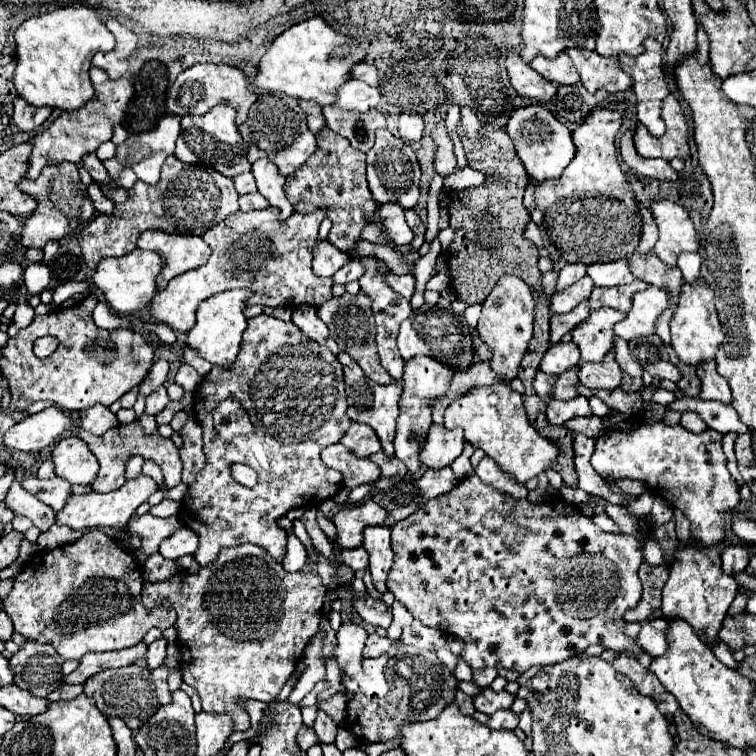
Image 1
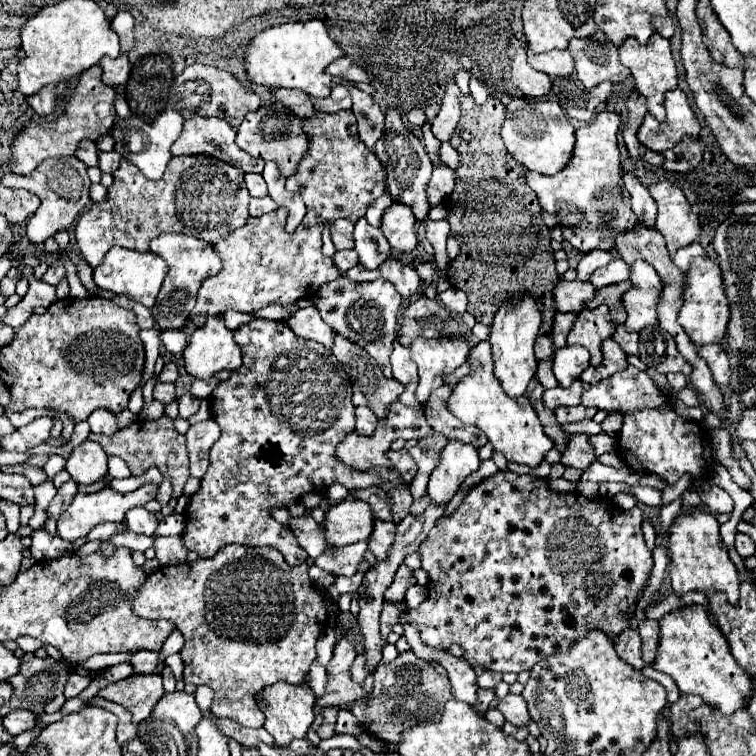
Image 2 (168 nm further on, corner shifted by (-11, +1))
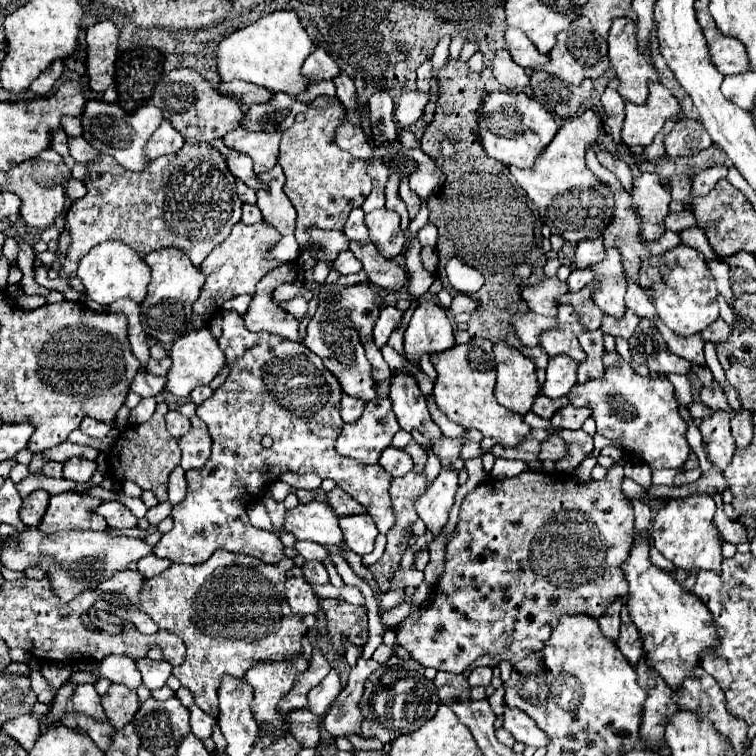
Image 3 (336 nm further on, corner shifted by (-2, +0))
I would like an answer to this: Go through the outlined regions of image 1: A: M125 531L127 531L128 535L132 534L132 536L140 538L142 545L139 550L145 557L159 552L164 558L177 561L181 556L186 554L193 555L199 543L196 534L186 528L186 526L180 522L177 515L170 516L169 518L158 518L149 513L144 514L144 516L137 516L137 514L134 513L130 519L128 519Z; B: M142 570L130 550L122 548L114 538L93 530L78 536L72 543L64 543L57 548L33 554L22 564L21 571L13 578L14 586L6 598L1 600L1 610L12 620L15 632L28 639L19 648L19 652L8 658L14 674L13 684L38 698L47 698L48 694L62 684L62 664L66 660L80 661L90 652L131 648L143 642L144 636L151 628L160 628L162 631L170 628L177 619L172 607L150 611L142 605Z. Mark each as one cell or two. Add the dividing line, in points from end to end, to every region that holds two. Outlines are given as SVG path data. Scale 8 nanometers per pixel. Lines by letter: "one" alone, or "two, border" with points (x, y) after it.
A: two, border (182, 525), (159, 544), (158, 551)
B: two, border (28, 640), (31, 639), (50, 644), (65, 660)

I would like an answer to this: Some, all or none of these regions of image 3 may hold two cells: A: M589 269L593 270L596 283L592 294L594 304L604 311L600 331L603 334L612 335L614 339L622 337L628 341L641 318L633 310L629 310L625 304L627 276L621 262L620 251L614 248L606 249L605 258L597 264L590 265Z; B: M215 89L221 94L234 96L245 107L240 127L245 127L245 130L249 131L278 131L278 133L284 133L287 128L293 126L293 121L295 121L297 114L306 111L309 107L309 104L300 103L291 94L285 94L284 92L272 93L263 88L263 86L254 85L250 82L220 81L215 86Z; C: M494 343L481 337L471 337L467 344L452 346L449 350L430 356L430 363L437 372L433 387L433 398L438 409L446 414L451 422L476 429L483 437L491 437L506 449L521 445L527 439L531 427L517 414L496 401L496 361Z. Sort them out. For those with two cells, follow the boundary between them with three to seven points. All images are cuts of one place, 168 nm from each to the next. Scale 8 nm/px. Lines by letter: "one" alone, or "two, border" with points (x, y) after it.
A: two, border (626, 306), (624, 313), (620, 317), (613, 317), (608, 313), (604, 313)
B: two, border (273, 93), (272, 97), (267, 101), (248, 104), (245, 107)
C: one

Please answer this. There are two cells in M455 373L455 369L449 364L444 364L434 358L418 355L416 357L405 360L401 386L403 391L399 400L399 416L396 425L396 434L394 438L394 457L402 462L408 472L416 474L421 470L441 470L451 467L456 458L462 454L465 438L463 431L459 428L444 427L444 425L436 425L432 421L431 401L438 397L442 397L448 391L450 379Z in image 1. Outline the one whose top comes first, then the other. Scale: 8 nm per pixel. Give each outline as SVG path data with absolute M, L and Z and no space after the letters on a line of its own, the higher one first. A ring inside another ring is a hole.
M418 355L405 360L401 381L403 391L399 400L399 416L397 419L396 434L393 445L395 451L394 457L398 458L398 460L406 466L408 472L412 474L416 474L416 472L422 470L419 456L425 446L430 426L433 424L431 401L438 397L442 397L444 393L448 391L450 379L454 373L455 369L452 368L452 366L449 366L449 364L444 364L439 360L429 358L428 356Z
M430 426L426 443L419 456L422 470L441 470L451 467L462 454L465 438L459 428Z

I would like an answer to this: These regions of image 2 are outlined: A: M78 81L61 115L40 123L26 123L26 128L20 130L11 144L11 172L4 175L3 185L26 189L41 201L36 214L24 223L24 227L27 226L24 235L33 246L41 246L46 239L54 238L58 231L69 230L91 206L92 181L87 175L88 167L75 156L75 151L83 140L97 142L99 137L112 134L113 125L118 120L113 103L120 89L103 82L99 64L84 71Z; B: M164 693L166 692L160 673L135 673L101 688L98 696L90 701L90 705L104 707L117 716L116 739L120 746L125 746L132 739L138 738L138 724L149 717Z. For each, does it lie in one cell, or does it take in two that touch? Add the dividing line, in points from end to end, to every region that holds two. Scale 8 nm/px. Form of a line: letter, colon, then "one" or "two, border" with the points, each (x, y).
A: two, border (74, 156), (71, 154), (47, 157), (29, 174), (24, 175), (11, 172)
B: two, border (98, 696), (120, 704), (130, 713), (131, 719), (137, 724)

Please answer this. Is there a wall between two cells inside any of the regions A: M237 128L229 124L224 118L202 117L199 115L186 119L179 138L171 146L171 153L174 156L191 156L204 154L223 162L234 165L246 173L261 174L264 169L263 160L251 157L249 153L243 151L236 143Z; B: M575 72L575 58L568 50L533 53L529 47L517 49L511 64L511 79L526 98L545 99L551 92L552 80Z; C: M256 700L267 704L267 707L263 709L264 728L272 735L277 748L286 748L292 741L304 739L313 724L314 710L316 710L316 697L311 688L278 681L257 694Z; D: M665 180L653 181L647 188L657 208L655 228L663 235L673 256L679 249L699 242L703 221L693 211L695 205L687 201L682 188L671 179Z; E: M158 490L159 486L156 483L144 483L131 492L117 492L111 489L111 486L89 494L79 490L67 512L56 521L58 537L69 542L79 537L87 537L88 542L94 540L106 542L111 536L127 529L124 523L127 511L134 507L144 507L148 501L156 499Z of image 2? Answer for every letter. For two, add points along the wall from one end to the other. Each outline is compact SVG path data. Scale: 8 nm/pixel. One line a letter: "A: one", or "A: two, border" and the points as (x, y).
A: one
B: two, border (528, 48), (526, 51), (527, 61), (536, 70), (545, 72), (552, 79)
C: one
D: one
E: two, border (123, 522), (120, 520), (118, 522), (105, 520), (97, 524), (86, 536)

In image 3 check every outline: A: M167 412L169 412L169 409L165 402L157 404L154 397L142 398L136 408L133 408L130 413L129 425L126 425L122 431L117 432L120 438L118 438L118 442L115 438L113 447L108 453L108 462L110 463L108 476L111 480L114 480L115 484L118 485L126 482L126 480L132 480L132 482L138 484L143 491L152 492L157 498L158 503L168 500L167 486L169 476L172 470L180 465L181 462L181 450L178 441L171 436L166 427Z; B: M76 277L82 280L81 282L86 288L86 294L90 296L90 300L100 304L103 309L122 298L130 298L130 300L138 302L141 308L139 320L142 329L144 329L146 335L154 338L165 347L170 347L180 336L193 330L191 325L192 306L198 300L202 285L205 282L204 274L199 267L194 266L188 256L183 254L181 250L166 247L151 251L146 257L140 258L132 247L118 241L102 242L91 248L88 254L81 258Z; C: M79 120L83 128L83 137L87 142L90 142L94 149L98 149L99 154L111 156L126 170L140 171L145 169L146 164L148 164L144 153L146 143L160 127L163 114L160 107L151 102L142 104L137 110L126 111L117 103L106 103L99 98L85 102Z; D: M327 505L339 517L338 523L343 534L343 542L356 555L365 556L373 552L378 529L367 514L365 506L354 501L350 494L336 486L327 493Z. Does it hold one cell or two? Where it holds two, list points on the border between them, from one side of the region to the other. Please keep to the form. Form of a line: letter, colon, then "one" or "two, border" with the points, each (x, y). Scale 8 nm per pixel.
A: two, border (157, 404), (152, 415), (146, 421), (129, 425)
B: two, border (143, 258), (143, 261), (149, 268), (150, 279), (145, 295), (140, 303)
C: one
D: two, border (366, 513), (352, 515), (339, 517)

